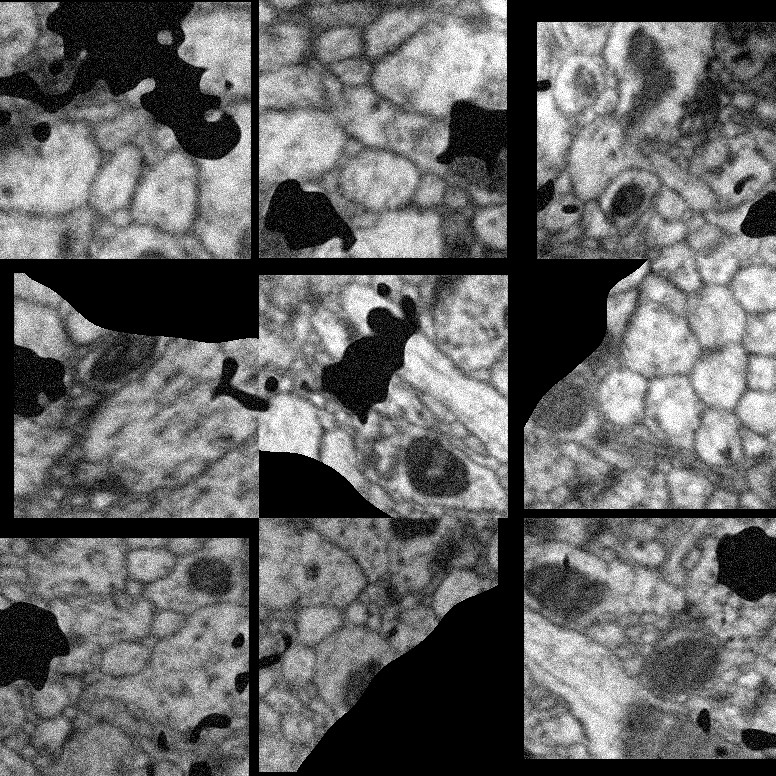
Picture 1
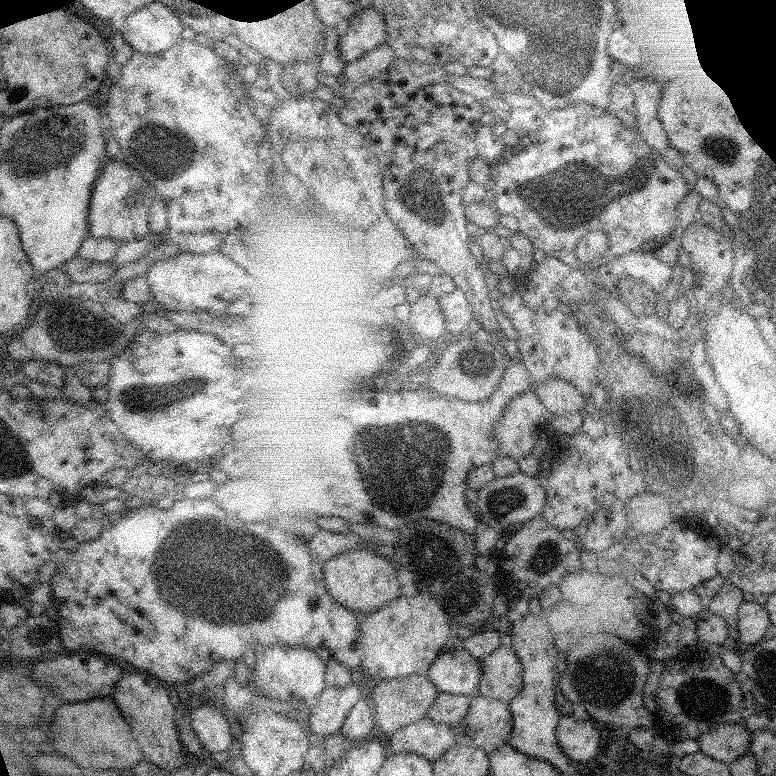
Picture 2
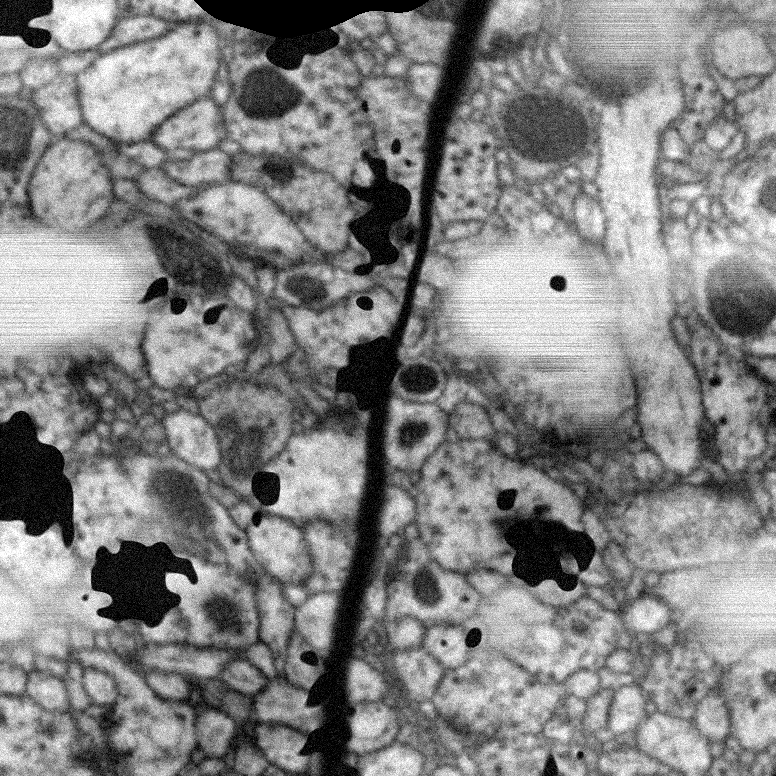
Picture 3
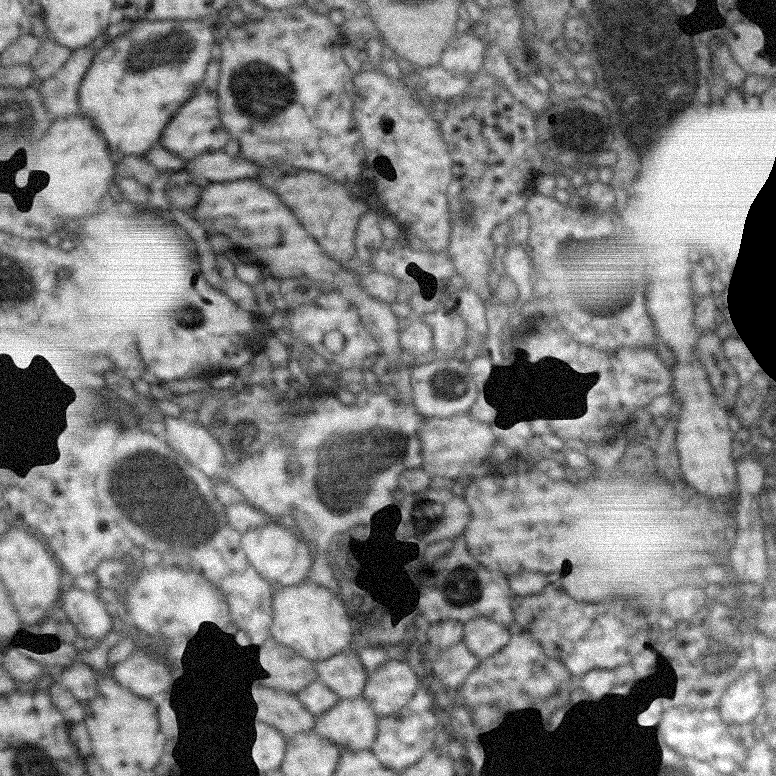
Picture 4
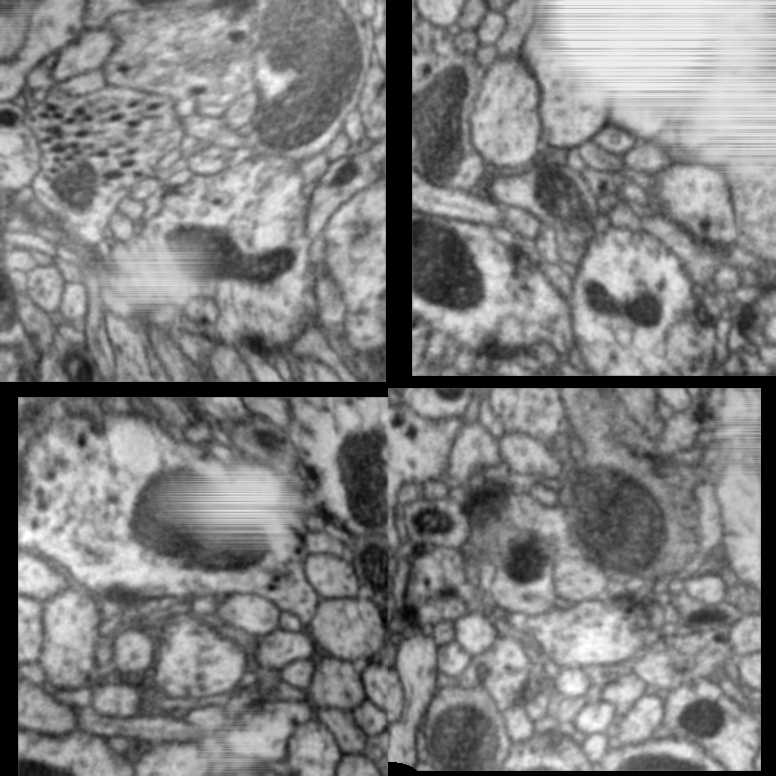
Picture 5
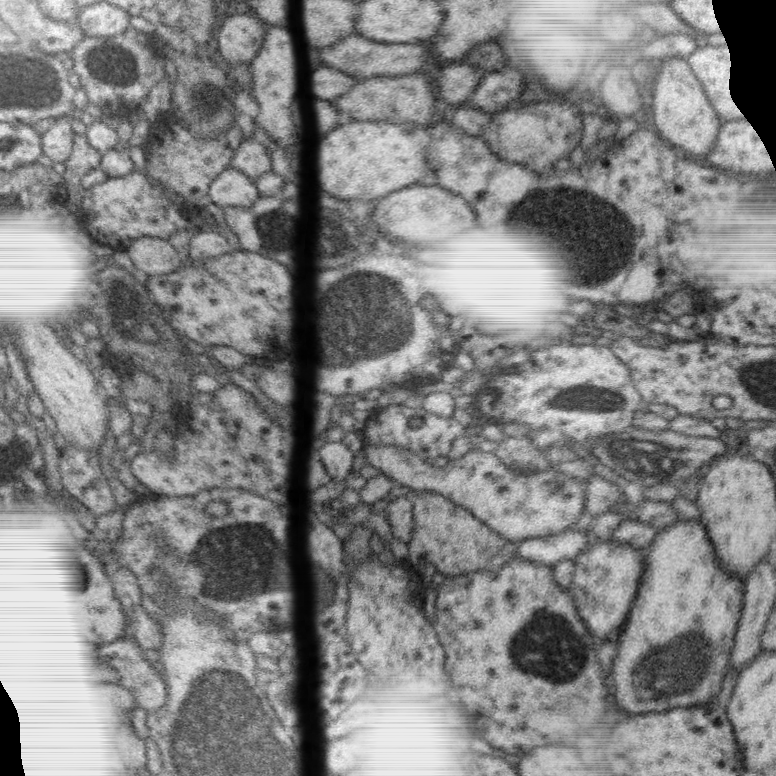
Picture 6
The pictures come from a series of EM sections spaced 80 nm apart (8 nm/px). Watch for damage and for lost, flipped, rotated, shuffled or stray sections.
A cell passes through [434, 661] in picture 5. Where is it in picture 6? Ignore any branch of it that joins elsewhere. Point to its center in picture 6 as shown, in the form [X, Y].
[279, 68]

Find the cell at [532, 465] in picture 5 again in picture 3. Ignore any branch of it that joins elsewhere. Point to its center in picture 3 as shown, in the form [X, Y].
[468, 420]

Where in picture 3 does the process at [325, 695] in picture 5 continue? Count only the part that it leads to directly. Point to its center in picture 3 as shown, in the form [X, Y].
[306, 670]

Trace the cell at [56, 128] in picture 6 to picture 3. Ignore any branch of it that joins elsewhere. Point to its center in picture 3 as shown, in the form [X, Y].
[628, 710]

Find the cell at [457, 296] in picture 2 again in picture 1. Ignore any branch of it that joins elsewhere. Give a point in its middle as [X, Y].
[657, 233]

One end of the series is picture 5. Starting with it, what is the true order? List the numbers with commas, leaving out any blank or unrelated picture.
5, 2, 6, 4, 1, 3

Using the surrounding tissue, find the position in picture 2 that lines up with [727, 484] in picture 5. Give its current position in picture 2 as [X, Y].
[734, 357]

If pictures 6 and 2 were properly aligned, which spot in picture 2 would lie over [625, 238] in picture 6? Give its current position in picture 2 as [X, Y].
[164, 582]

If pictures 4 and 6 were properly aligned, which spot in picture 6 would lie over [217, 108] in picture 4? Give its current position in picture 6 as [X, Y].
[596, 614]

